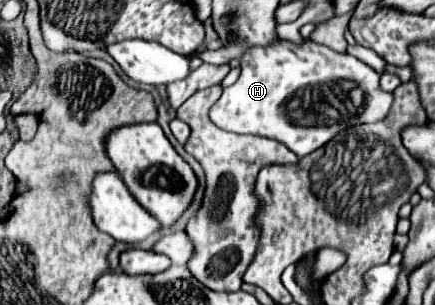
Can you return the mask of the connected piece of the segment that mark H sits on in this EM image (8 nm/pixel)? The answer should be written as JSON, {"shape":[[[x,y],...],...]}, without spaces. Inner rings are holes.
{"shape":[[[280,41],[270,47],[254,47],[240,61],[242,73],[238,81],[224,89],[222,97],[210,111],[210,119],[224,131],[276,139],[284,143],[290,151],[294,151],[298,157],[316,151],[348,127],[382,121],[392,107],[392,93],[380,89],[380,75],[372,67],[348,53],[336,53],[324,45],[316,45],[314,41],[306,41],[304,45]],[[354,87],[360,87],[360,99],[358,95],[356,99],[352,97]]]}

